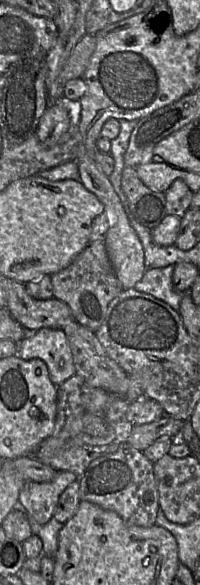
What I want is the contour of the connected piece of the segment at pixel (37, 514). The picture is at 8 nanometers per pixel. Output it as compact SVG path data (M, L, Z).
M58 471L48 482L26 482L19 503L37 523L46 524L52 519L62 492L71 483L78 481L78 478L72 472Z

